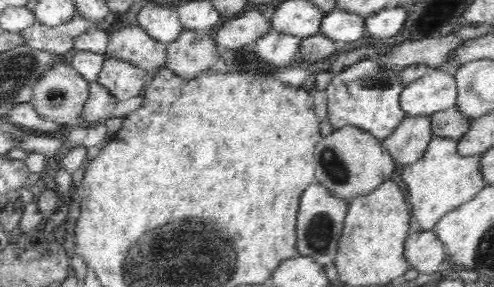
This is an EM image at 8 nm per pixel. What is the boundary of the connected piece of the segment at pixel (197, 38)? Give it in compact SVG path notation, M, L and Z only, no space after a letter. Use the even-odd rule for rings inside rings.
M186 30L178 40L167 44L165 68L184 80L192 80L215 67L219 52L210 32Z

